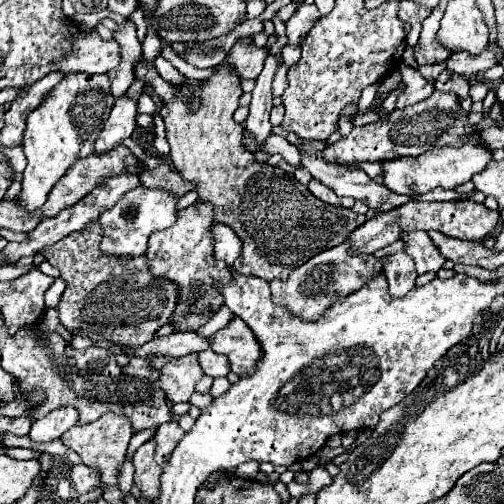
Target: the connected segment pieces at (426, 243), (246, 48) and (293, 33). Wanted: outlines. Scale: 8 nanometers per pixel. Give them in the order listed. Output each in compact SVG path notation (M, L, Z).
M415 230L415 232L403 232L401 240L405 244L405 252L415 260L417 274L437 272L439 268L443 268L445 258L431 244L427 232L419 232L419 230Z
M237 42L233 46L233 50L229 52L229 56L227 56L227 62L235 66L235 70L237 70L237 74L241 78L253 78L253 80L257 80L259 72L265 66L267 54L269 54L267 50L257 48L255 44Z
M303 4L293 18L287 22L285 26L285 34L287 34L287 44L291 46L299 46L303 42L303 36L307 36L307 32L313 28L313 24L319 20L319 10L315 4Z

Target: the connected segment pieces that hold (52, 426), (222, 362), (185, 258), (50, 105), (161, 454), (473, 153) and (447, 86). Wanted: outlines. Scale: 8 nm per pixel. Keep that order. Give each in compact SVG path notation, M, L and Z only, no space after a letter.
M73 406L57 408L45 418L33 422L29 438L33 442L51 442L55 438L61 438L71 426L77 424L77 420L79 420L79 412Z
M203 350L199 352L199 366L203 368L205 374L209 374L211 378L217 378L217 376L227 376L229 374L229 364L227 364L227 358L211 352L211 350Z
M199 202L197 206L189 206L177 212L177 222L161 232L153 232L147 248L147 260L153 276L163 276L175 280L179 284L179 304L171 322L179 332L197 332L211 316L213 310L223 306L219 300L219 292L213 292L211 284L215 280L225 280L231 276L227 264L213 258L213 236L211 228L215 226L213 208L209 202Z
M71 74L65 76L27 116L27 128L23 134L23 150L27 156L27 168L23 172L23 190L17 202L33 212L43 206L51 188L59 182L63 172L83 156L93 154L93 144L113 108L115 98L111 96L111 80L107 74L87 76Z
M169 420L165 424L161 424L157 428L157 436L155 436L155 442L157 442L157 448L155 448L155 460L159 466L165 464L167 456L173 452L175 444L179 444L179 440L183 438L183 430L179 428L179 424L175 420Z
M477 134L471 136L471 140L463 148L433 148L431 152L425 152L415 158L395 158L381 162L383 170L383 184L397 194L425 194L433 188L457 188L459 184L465 184L471 180L477 172L481 172L491 160L491 152L477 142Z
M443 70L437 76L437 80L435 80L433 86L437 90L441 90L441 92L455 92L461 100L467 98L467 94L469 94L469 80L465 76L461 76L461 74L451 74L447 70Z

